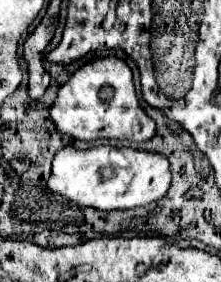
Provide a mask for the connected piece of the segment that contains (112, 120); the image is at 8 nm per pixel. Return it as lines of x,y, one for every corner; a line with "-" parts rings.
102,57
80,67
58,91
50,119
60,133
74,139
128,139
136,143
150,141
156,135
156,123
146,115
136,97
132,71
118,57

